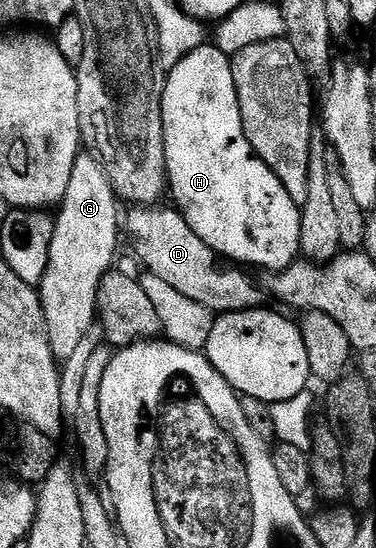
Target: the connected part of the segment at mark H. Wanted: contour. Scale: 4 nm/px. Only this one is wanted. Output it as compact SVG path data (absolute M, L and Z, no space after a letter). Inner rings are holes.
M215 44L203 45L183 60L179 60L179 64L175 64L175 68L168 71L166 78L169 79L166 82L164 79L163 89L160 91L163 136L165 137L165 164L171 171L171 198L173 194L174 200L177 201L174 202L176 209L181 211L187 224L191 224L191 228L199 236L199 240L203 240L203 244L210 246L222 259L230 258L233 261L230 263L240 264L245 268L249 268L247 266L262 266L262 271L276 272L298 261L301 252L299 244L301 208L295 204L295 200L291 200L291 196L287 196L287 188L283 188L283 184L279 184L279 176L275 176L275 172L271 172L271 168L267 168L267 164L263 164L263 160L257 158L257 153L253 151L243 132L243 120L239 112L239 96L235 92L233 64L230 55L223 53Z

